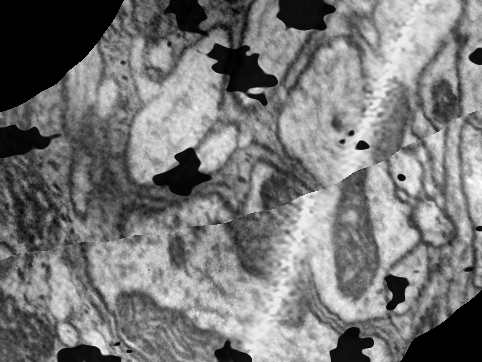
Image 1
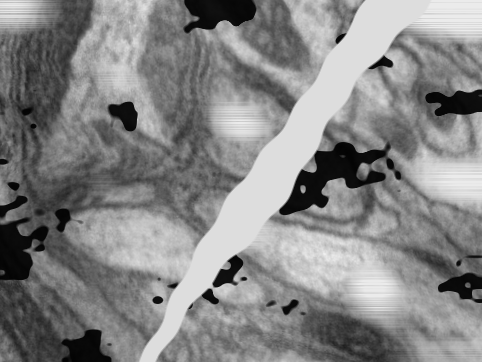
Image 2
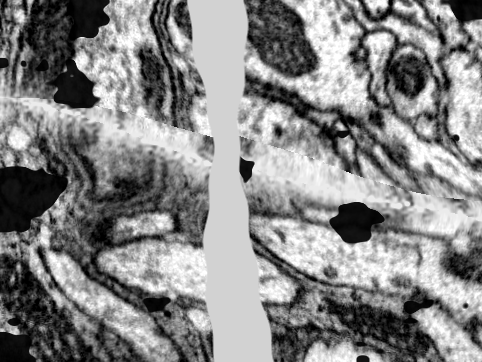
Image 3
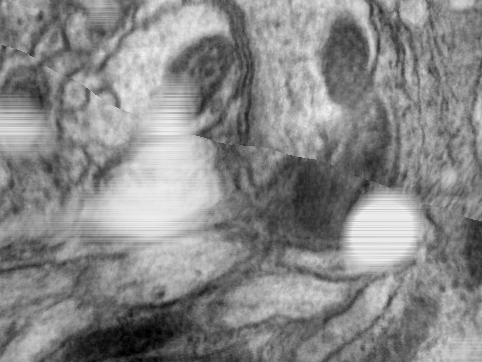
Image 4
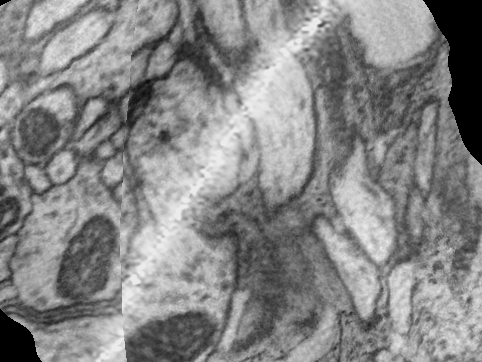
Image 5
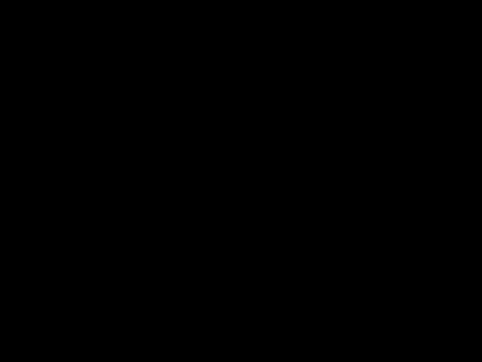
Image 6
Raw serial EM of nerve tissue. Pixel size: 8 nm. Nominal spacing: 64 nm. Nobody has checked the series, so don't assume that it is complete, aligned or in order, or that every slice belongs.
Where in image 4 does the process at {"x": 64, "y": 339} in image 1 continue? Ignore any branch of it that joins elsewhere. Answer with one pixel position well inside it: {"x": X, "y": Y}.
{"x": 424, "y": 232}

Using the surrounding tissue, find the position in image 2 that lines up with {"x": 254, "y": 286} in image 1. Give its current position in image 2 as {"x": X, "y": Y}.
{"x": 132, "y": 44}

